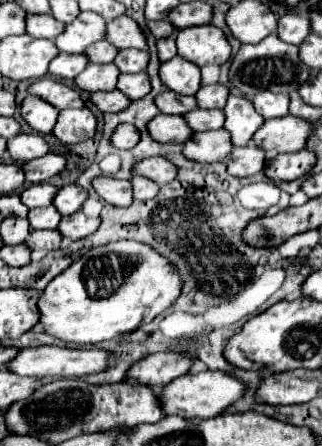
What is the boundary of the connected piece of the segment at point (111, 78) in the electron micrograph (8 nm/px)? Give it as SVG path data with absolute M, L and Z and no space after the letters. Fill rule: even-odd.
M88 64L76 78L74 84L84 92L114 90L120 72L112 64Z

